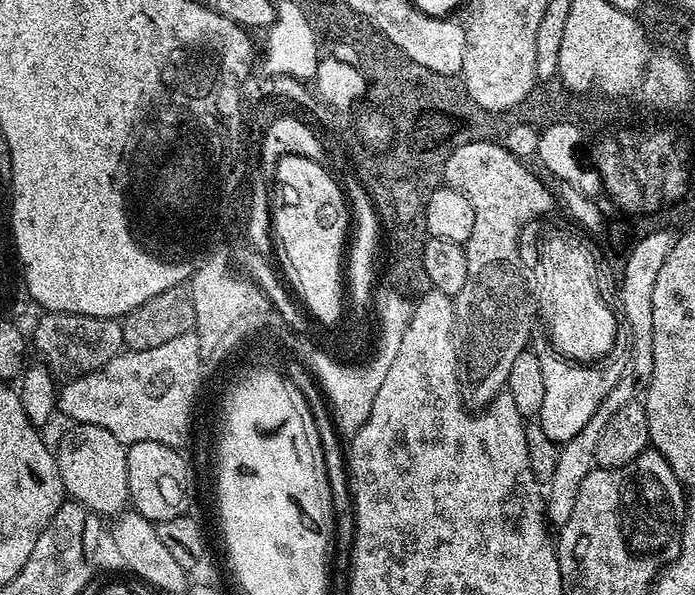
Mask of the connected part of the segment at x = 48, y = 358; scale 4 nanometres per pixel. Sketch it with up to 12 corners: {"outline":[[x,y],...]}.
{"outline":[[43,313],[30,344],[53,373],[86,373],[124,348],[116,318]]}

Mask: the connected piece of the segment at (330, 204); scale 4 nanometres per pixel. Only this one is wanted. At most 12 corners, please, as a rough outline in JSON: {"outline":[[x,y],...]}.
{"outline":[[281,156],[270,208],[307,315],[346,312],[350,211],[319,160]]}

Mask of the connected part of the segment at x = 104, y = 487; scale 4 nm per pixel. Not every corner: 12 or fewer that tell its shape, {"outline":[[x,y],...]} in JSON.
{"outline":[[72,424],[54,448],[65,493],[101,517],[129,503],[127,447]]}

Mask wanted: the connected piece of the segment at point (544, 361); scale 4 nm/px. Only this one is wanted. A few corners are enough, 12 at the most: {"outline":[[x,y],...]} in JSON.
{"outline":[[627,339],[591,366],[535,349],[538,423],[563,446],[626,370]]}

